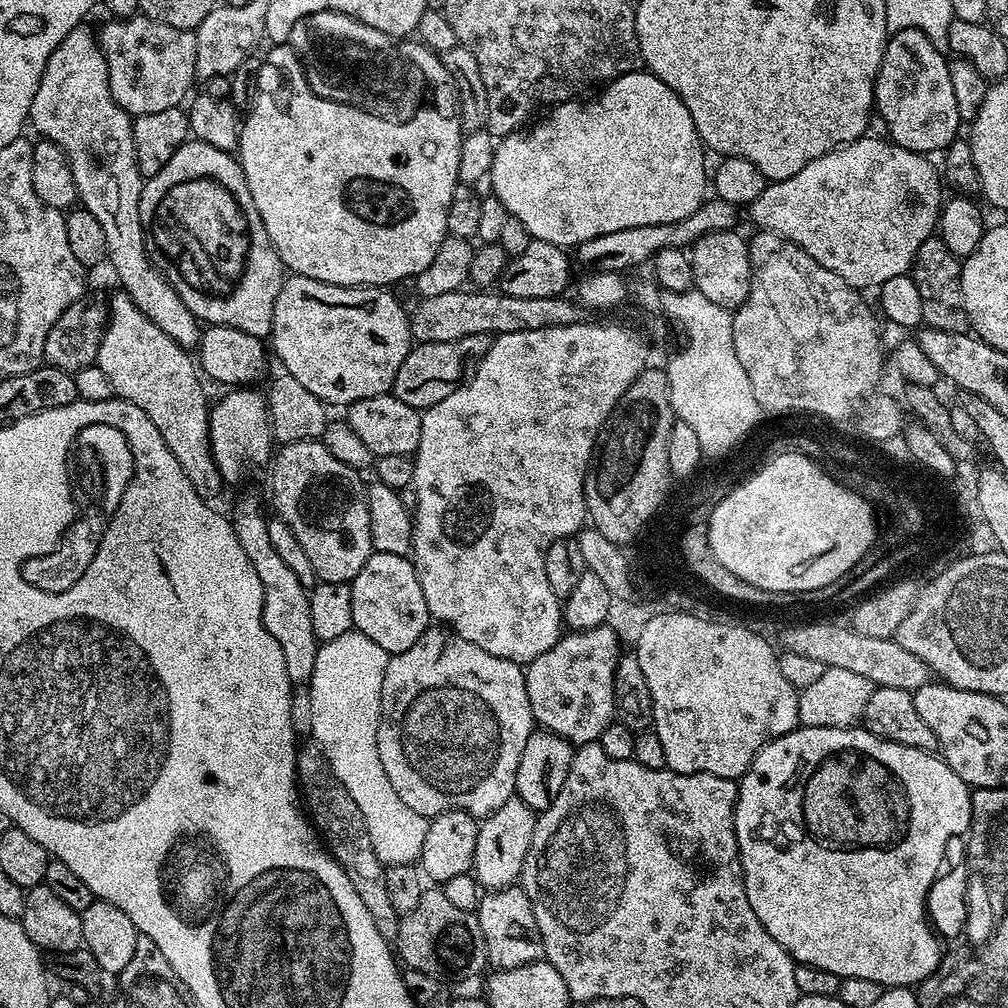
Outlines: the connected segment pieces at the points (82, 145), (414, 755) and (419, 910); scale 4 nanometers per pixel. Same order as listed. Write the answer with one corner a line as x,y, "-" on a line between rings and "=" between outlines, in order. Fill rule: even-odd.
88,26
70,30
62,42
50,54
50,62
46,62
46,70
42,70
42,82
38,82
38,94
34,94
32,103
31,127
40,131
45,140
52,140
64,151
70,166
74,170
76,195
79,203
102,225
106,233
107,263
112,264
116,276
120,279
119,287
134,302
134,306
145,310
152,308
184,308
182,298
172,288
171,284
152,267
152,259
148,256
144,241
144,227
140,217
140,195
144,189
145,177
138,170
138,162
134,158
134,134
132,133
133,117
123,112
114,102
110,94
108,67
98,43
98,36
=
429,626
414,646
396,655
389,655
388,665
382,678
382,706
380,707
380,725
378,726
378,758
382,758
382,770
386,770
386,778
390,778
390,786
410,806
410,810
418,810
418,814
433,818
446,811
465,811
466,814
483,818
489,816
502,802
516,795
516,775
518,761
522,759
522,750
526,746
526,738
534,731
534,721
530,710
530,698
526,694
525,669
521,665
510,662
506,658
494,658
494,654
486,654
486,650
478,650
474,642
466,642
457,632
447,626
=
436,886
429,887
424,896
418,898
414,910
400,916
394,948
411,971
430,974
445,982
468,980
489,967
486,938
476,913
458,910
458,906
453,906
444,891

